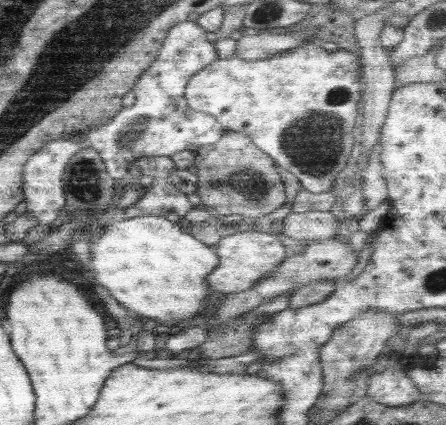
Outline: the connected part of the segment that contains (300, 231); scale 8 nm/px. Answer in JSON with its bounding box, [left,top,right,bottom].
[282,210,337,240]

